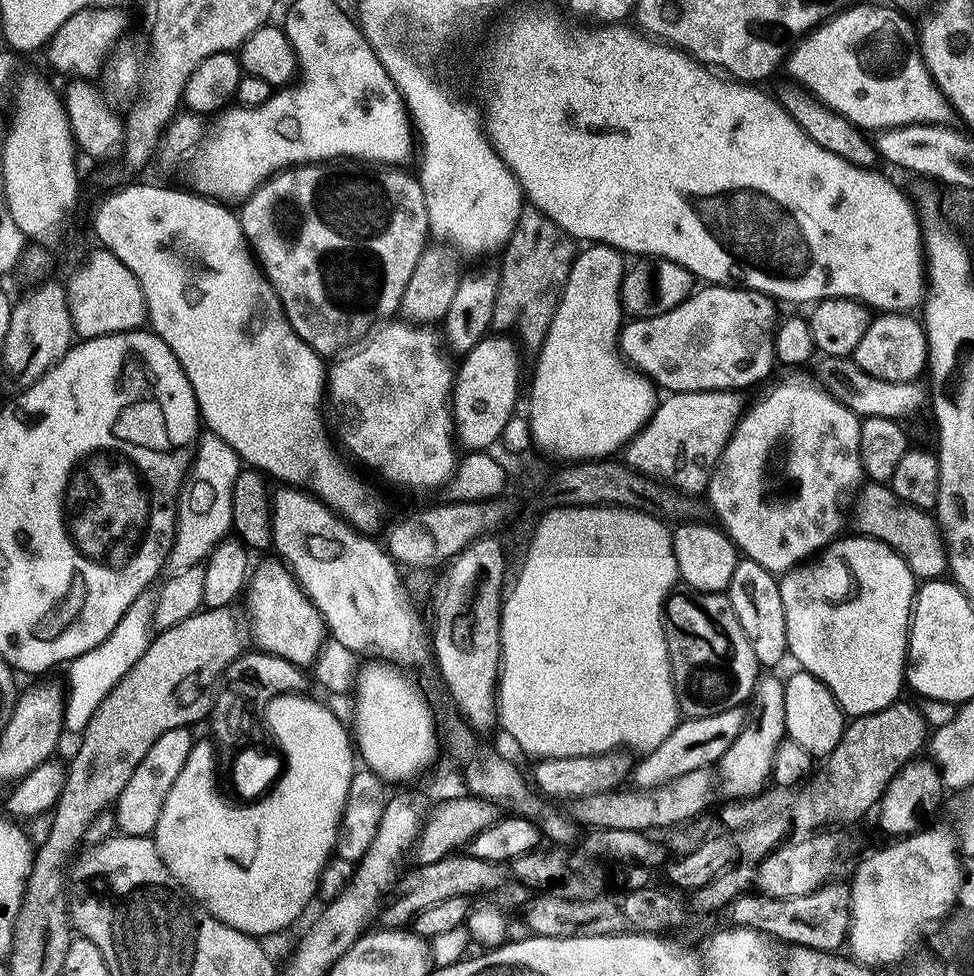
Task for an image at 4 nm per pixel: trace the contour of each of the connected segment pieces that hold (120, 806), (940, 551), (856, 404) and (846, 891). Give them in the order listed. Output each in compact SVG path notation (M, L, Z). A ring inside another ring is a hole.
M191 727L166 730L166 734L154 742L146 757L135 767L130 782L123 788L123 794L116 803L117 821L125 835L149 836L155 831L166 794L170 794L170 786L174 786L174 778L182 774L186 758L190 758L194 743L192 732Z
M875 482L865 483L855 500L855 531L859 535L872 536L893 548L910 566L917 581L934 580L945 575L948 560L944 550L944 537L940 534L939 524L925 509L916 508L895 496L888 484Z
M826 356L815 361L815 379L820 387L825 388L838 402L861 418L877 416L891 420L907 421L907 416L912 416L920 407L927 405L930 392L923 383L911 380L910 382L886 382L882 378L874 378L874 374L866 374L855 359L846 356Z
M833 882L823 888L803 896L791 896L779 900L763 894L741 894L727 905L726 913L733 925L742 928L754 928L769 937L777 936L786 943L795 945L796 940L796 907L804 904L804 940L803 947L812 948L815 952L835 953L845 947L848 938L848 927L852 925L852 894L849 885L844 882Z

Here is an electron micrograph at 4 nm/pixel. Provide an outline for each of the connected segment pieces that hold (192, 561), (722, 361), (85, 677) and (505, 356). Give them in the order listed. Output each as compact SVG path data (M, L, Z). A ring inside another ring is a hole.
M205 431L194 445L191 465L180 485L176 502L176 536L167 563L173 569L190 568L207 560L216 545L229 535L232 526L232 495L234 482L242 471L242 461L236 451L218 434Z
M729 285L699 287L680 305L648 319L631 319L620 330L621 355L637 370L649 376L659 389L667 393L708 392L710 389L741 391L764 379L776 367L774 349L778 325L775 300L764 292Z
M143 594L137 597L135 602L124 612L124 616L114 626L114 630L98 646L94 646L86 654L82 654L76 660L67 665L68 688L66 684L66 699L64 702L64 727L69 733L83 733L84 727L90 722L94 710L114 690L114 686L142 658L142 654L148 648L148 641L154 635L152 620L153 597Z
M489 334L476 343L469 352L463 353L464 360L454 372L454 383L450 397L454 436L468 450L488 450L501 439L503 428L517 411L516 399L520 396L520 356L516 353L517 341L508 334Z

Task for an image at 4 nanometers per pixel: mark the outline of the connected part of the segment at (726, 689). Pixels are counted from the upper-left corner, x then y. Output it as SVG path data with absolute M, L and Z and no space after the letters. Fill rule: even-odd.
M673 591L665 599L662 613L676 704L685 717L741 707L756 688L758 665L727 595L680 591Z

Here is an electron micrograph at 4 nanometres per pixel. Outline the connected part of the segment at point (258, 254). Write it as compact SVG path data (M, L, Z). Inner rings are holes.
M351 158L314 164L297 164L276 173L275 176L269 176L259 188L252 191L247 200L243 201L241 208L244 209L239 209L238 215L244 237L248 239L255 259L268 279L268 283L275 290L276 297L279 298L280 304L284 308L284 313L288 315L290 326L298 334L298 338L302 338L312 349L319 352L321 357L328 358L331 352L339 353L341 350L355 345L363 340L364 335L372 331L377 324L395 317L400 312L403 291L406 290L406 284L410 281L410 276L418 264L419 256L422 255L430 240L426 198L422 194L422 186L413 173L411 176L410 173L404 171L408 170L400 166L373 164ZM372 186L378 188L378 192L370 194Z

